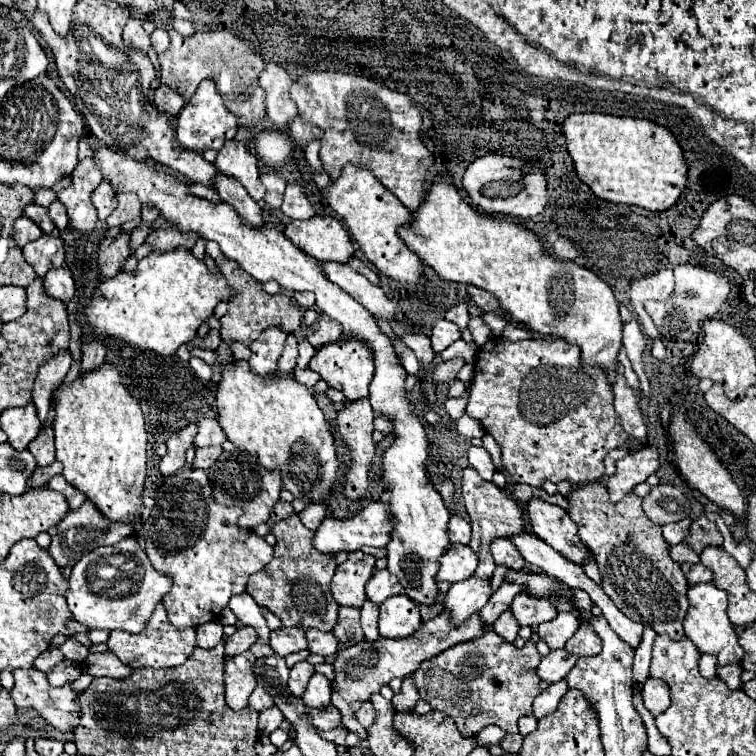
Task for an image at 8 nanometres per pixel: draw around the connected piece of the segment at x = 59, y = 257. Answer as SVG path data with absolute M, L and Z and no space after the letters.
M41 236L23 246L25 260L33 266L37 276L45 276L53 268L63 266L63 240L59 236Z

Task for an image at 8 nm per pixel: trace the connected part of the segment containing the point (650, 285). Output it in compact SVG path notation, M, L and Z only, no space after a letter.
M663 268L651 276L645 276L645 278L639 278L631 284L631 306L633 306L633 312L637 314L637 320L639 324L643 326L643 332L657 340L659 338L659 332L655 328L655 324L651 322L649 314L645 312L643 304L647 300L665 300L669 298L673 292L673 270L671 268Z

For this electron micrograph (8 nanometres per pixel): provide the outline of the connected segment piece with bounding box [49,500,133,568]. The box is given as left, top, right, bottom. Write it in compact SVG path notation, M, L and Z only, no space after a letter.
M87 500L79 510L73 510L67 514L67 518L57 526L57 538L53 536L49 554L53 556L53 560L57 562L57 566L73 566L85 552L99 548L99 546L113 546L119 540L127 538L133 534L133 524L125 524L125 522L109 522L105 516L101 516L101 512L97 510L97 506L93 506L91 500Z

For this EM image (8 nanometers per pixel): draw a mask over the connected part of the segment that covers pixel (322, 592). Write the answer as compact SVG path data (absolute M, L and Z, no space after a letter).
M289 516L271 528L277 538L275 556L267 568L253 574L247 584L247 592L255 598L261 608L267 608L277 618L281 618L283 626L295 626L301 630L317 628L321 632L331 632L337 624L339 604L331 596L329 584L337 568L337 560L331 554L317 552L313 548L315 532L305 528L299 516Z

